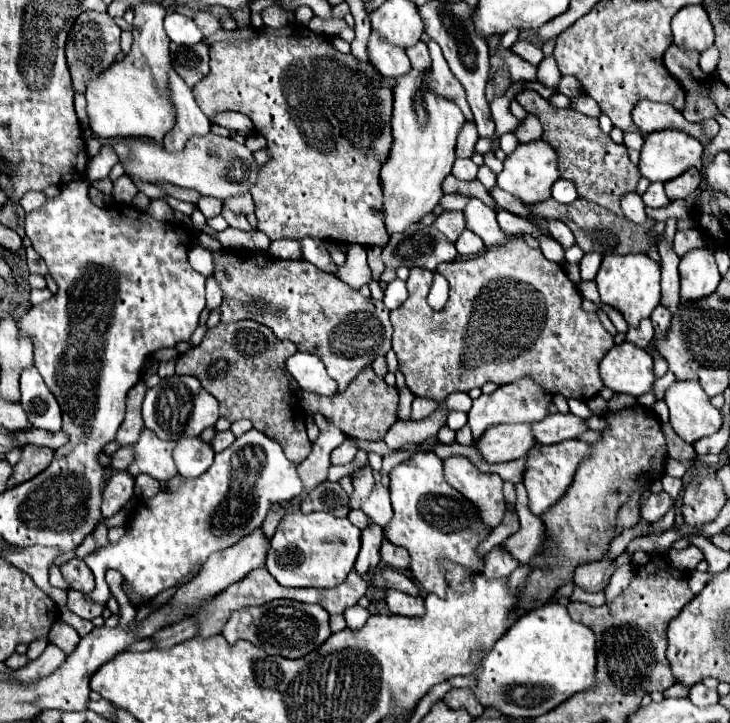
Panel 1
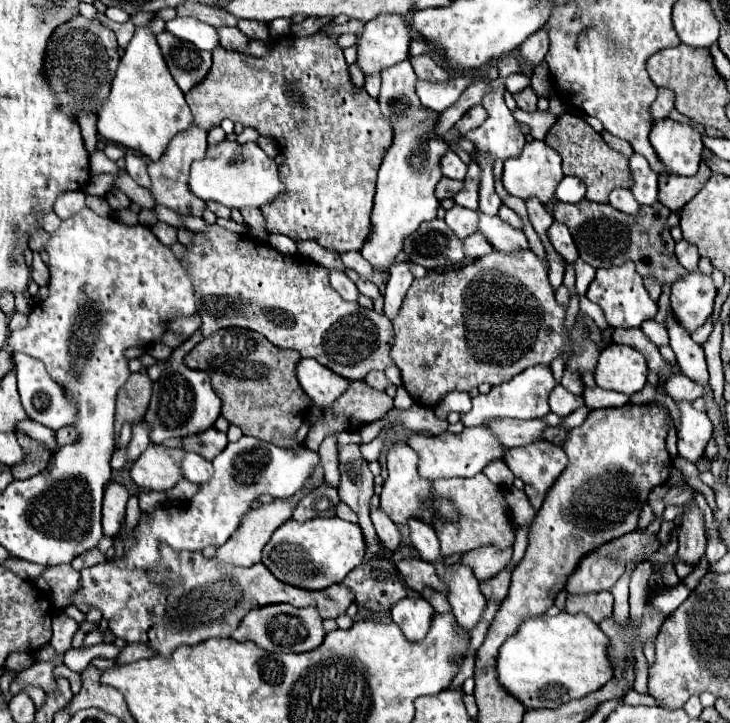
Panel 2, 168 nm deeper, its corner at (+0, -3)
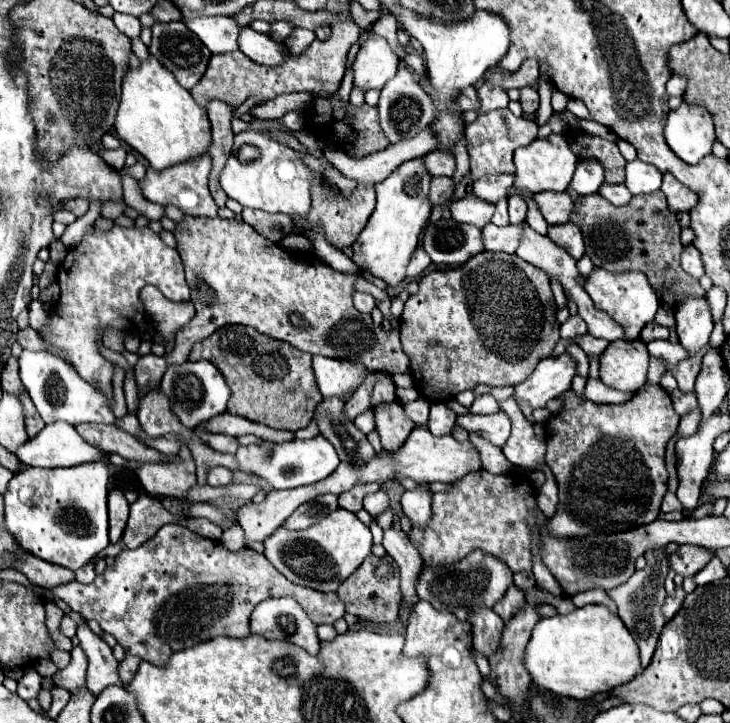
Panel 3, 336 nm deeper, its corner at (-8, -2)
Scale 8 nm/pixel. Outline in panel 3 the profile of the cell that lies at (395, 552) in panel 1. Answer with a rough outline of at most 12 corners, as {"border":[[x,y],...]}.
{"border":[[482,550],[422,566],[420,600],[458,620],[494,606],[512,572]]}

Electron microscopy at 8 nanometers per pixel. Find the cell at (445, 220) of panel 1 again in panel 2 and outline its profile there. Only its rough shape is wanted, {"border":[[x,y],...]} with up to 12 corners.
{"border":[[454,205],[446,223],[460,239],[478,229],[478,211]]}

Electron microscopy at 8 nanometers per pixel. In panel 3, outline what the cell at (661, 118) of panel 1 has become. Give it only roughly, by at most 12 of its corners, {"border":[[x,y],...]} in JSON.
{"border":[[672,76],[666,84],[668,96],[682,96],[686,80]]}

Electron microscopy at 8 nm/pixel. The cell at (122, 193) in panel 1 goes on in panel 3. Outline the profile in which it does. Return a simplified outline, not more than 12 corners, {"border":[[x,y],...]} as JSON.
{"border":[[124,200],[118,204],[104,202],[102,216],[116,220],[124,214]]}

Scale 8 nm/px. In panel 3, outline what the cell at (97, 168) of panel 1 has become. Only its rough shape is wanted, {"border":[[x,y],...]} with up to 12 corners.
{"border":[[102,150],[106,164],[116,170],[124,168],[126,150]]}

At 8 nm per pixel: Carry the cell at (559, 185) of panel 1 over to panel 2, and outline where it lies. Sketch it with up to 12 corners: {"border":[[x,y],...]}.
{"border":[[564,177],[556,199],[578,203],[586,195],[586,185],[578,177]]}

